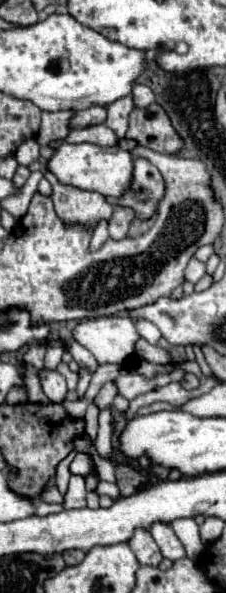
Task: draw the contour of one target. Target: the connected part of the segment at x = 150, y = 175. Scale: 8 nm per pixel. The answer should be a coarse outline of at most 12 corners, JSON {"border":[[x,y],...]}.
{"border":[[135,159],[129,191],[111,205],[147,221],[165,193],[165,181],[147,159]]}

